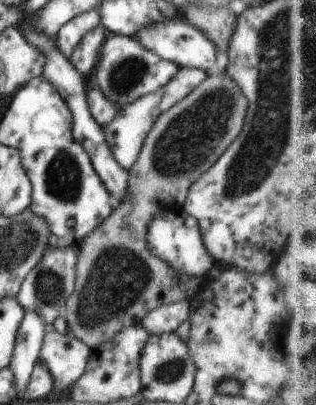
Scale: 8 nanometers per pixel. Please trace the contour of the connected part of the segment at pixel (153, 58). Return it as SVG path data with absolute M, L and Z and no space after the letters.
M111 34L104 40L100 57L92 75L93 84L97 84L102 94L118 110L136 101L146 94L165 86L179 72L180 67L174 62L161 58L156 52L146 49L137 39Z

